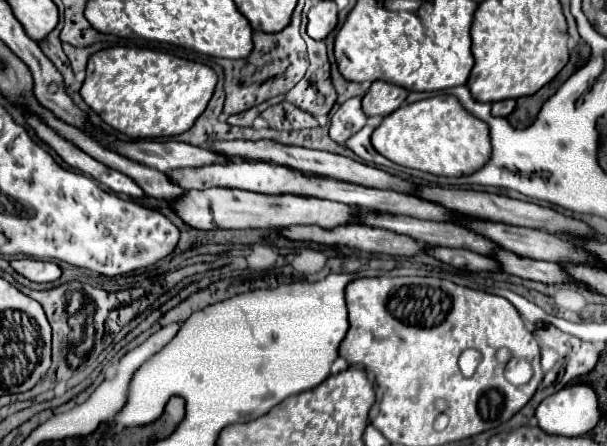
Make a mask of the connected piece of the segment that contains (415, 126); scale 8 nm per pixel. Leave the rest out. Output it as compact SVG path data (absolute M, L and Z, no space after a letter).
M437 95L399 107L383 119L371 141L381 155L403 167L445 177L471 175L491 159L489 125L467 113L453 95Z

